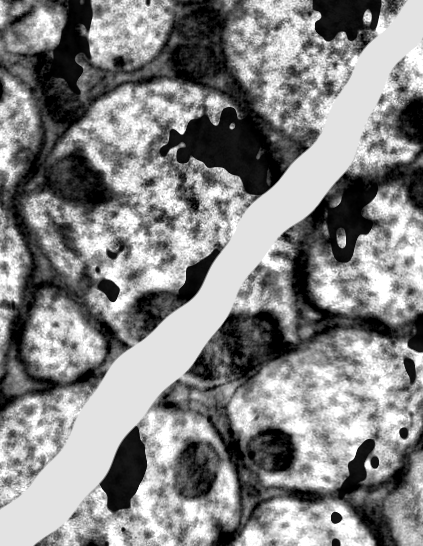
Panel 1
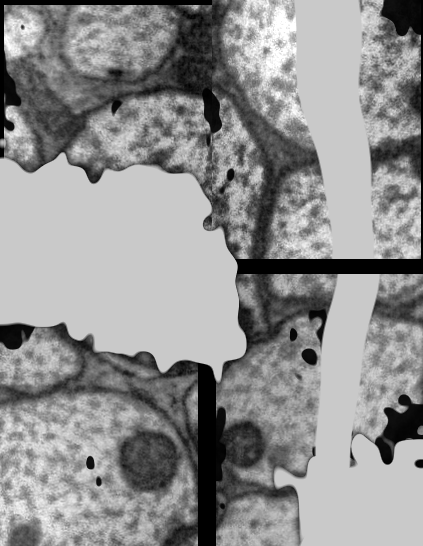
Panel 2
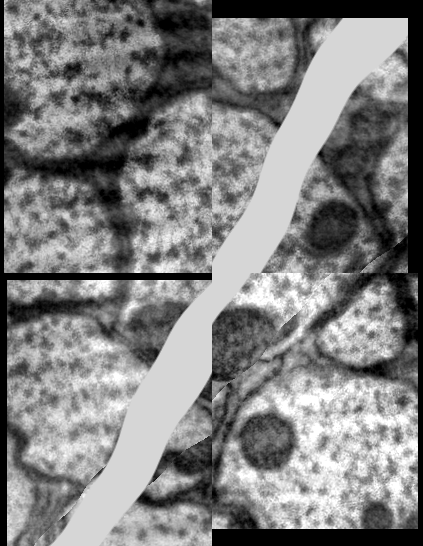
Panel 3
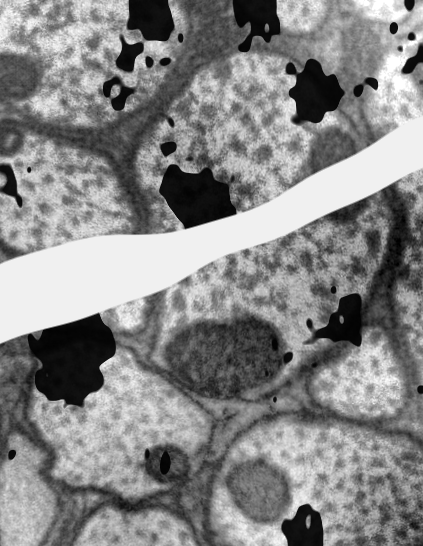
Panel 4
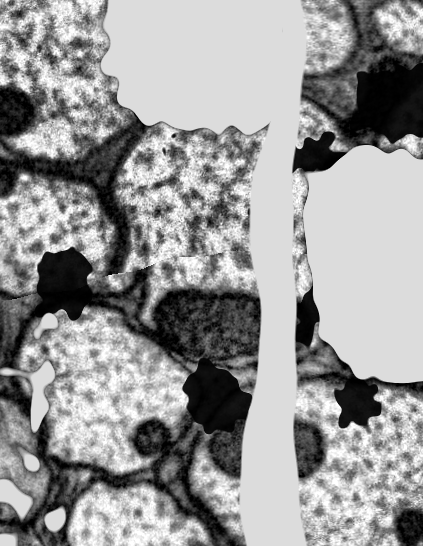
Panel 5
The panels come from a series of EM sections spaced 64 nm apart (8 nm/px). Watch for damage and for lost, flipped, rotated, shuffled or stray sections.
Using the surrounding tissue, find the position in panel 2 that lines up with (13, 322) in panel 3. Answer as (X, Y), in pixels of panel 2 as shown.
(411, 318)

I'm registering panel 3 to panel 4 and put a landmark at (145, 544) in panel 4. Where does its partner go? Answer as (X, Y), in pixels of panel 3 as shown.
(175, 537)

